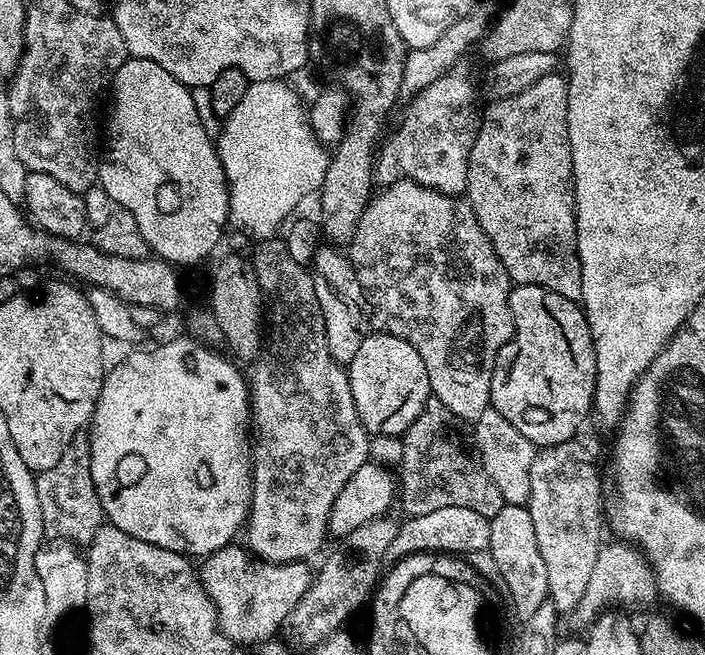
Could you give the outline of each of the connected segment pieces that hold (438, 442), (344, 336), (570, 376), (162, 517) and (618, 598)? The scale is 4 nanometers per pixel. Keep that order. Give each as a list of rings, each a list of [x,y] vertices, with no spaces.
[[[430,402],[404,432],[402,458],[398,465],[398,504],[399,507],[404,507],[405,517],[431,514],[434,510],[450,506],[470,507],[489,518],[502,510],[504,499],[502,494],[498,494],[498,486],[494,486],[494,482],[486,474],[479,455],[469,445],[469,449],[464,445],[459,427],[461,425],[453,412],[448,412],[446,406],[438,402]]]
[[[336,246],[317,248],[310,268],[314,294],[318,294],[318,306],[322,310],[322,318],[326,326],[328,349],[338,363],[346,366],[354,358],[354,354],[358,354],[358,346],[362,346],[362,342],[368,337],[370,316],[366,311],[364,291],[358,282],[358,274],[351,259],[340,252],[343,251]]]
[[[529,284],[515,285],[508,305],[512,311],[512,338],[504,343],[494,362],[490,407],[537,449],[571,440],[593,411],[596,398],[596,355],[584,309],[577,301]]]
[[[183,335],[169,344],[162,345],[161,348],[154,349],[153,352],[129,351],[132,353],[121,364],[116,364],[113,368],[111,365],[107,369],[104,385],[90,421],[90,474],[94,478],[94,486],[98,490],[98,498],[102,502],[107,523],[118,526],[118,530],[126,530],[126,534],[134,538],[142,538],[142,542],[181,552],[189,558],[203,558],[211,552],[222,550],[237,539],[236,531],[245,527],[248,512],[252,508],[253,441],[250,439],[250,384],[245,373],[243,376],[227,355],[219,356],[218,353],[212,352],[216,350],[209,345],[191,335]]]
[[[605,541],[601,545],[600,557],[594,562],[593,572],[586,582],[586,594],[569,615],[568,620],[581,630],[591,627],[593,621],[607,608],[617,607],[616,604],[646,604],[656,596],[654,574],[646,563],[643,553],[626,542],[613,541]]]

